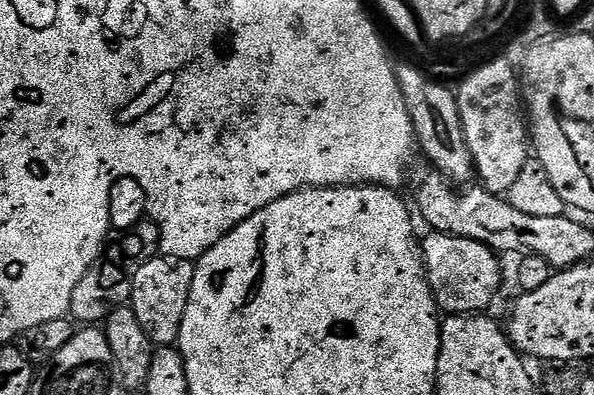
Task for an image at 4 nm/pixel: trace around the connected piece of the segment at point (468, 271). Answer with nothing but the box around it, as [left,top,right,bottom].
[421,231,501,316]

